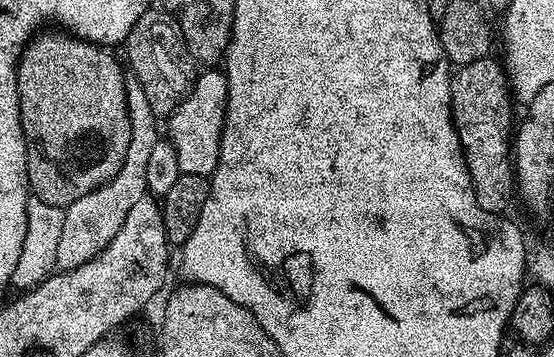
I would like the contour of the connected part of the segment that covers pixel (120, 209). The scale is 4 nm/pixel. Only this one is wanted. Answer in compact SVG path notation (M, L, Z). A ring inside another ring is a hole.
M129 77L125 81L125 96L129 110L129 124L131 125L131 139L127 145L125 163L115 173L111 181L107 181L99 189L79 197L70 207L64 208L63 229L60 230L58 255L56 266L61 271L74 271L79 265L91 261L105 251L111 241L123 229L123 221L127 221L127 212L131 205L139 201L139 197L147 194L147 161L151 158L151 149L159 142L157 135L158 116L153 114L151 105L147 101L147 93L143 93L143 85Z

